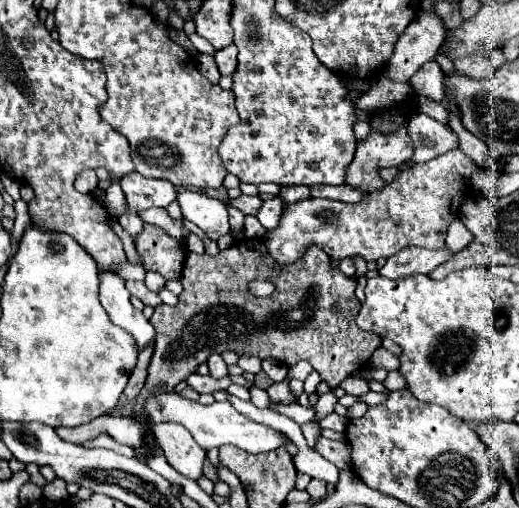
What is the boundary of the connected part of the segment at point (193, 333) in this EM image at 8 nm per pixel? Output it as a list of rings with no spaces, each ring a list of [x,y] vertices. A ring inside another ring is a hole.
[[[241,239],[235,241],[229,249],[217,253],[215,257],[209,255],[195,255],[189,253],[183,265],[181,273],[183,291],[179,295],[179,303],[175,307],[159,305],[155,307],[153,317],[149,319],[157,331],[155,339],[155,353],[149,365],[149,375],[145,381],[145,387],[141,389],[135,407],[133,407],[133,419],[149,423],[149,417],[145,415],[145,399],[149,399],[149,391],[157,387],[157,383],[165,383],[167,387],[175,387],[179,381],[183,381],[187,375],[195,373],[197,365],[205,363],[209,355],[223,353],[223,351],[235,351],[237,355],[255,355],[259,359],[277,359],[285,365],[293,365],[297,361],[309,361],[311,367],[321,375],[321,379],[331,387],[339,387],[339,383],[349,377],[353,371],[365,367],[377,347],[381,347],[381,337],[361,331],[357,323],[353,323],[361,303],[355,297],[357,279],[343,275],[337,267],[333,267],[329,255],[325,255],[319,247],[309,247],[307,253],[297,261],[291,263],[291,267],[275,269],[275,263],[259,239]],[[251,279],[269,279],[275,283],[275,293],[269,299],[257,299],[249,295],[247,283]],[[333,307],[339,311],[335,313]]]

